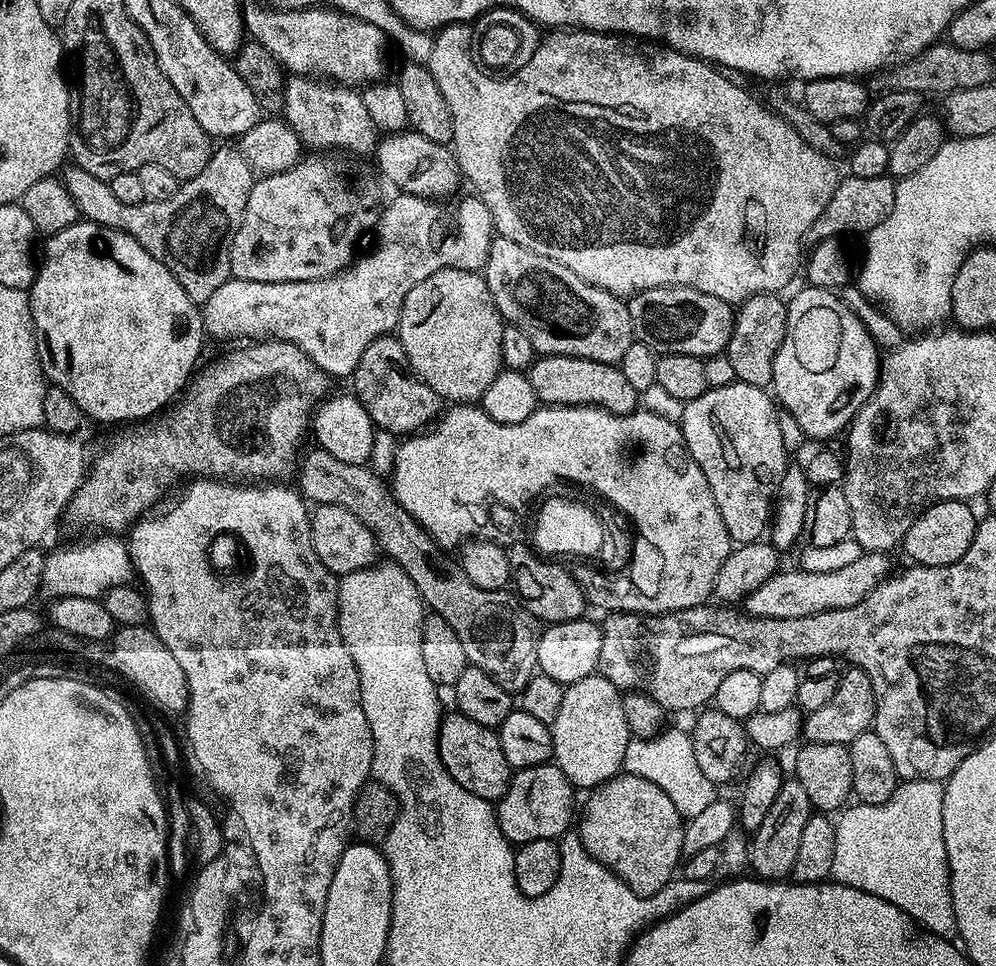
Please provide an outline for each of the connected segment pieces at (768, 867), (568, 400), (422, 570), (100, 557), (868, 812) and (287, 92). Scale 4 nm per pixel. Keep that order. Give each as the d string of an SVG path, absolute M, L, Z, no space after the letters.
M794 778L783 779L779 794L764 821L751 837L748 850L748 866L757 879L781 880L791 875L795 855L798 854L802 829L812 815L812 807L802 784Z
M540 356L528 368L526 373L530 386L534 386L534 394L541 405L549 404L595 404L597 408L604 408L607 412L614 412L624 416L627 412L635 412L638 408L638 393L634 386L630 386L626 374L614 364L603 364L577 356Z
M312 446L306 452L298 460L300 495L312 506L329 504L350 510L354 518L361 520L374 533L383 555L385 552L388 555L385 557L399 564L410 582L416 584L425 605L435 615L450 622L450 630L458 634L458 642L462 642L462 650L466 650L469 665L490 674L490 678L494 678L494 682L498 682L502 690L519 694L526 682L530 682L530 678L538 672L536 663L542 631L541 621L530 615L511 591L482 590L474 586L474 582L470 582L464 572L451 572L444 568L440 561L440 545L395 500L391 487L385 481L383 484L380 481L383 479L371 467L338 462L334 454L319 446Z
M114 534L93 536L96 536L93 540L80 540L77 544L56 548L45 555L40 583L43 595L48 595L48 598L69 596L94 600L103 597L114 586L129 583L133 579L134 569L127 543Z
M905 780L897 783L894 794L886 802L856 802L845 807L834 820L836 837L831 879L837 884L854 886L854 890L866 890L866 894L898 906L898 910L936 936L953 939L957 919L942 834L943 801L941 781Z
M311 76L287 77L284 86L283 119L300 135L301 145L312 150L336 150L345 148L356 156L371 157L376 151L378 130L366 110L363 95L355 87L329 82Z

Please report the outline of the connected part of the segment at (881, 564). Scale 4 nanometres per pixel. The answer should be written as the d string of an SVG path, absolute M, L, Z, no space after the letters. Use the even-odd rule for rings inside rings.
M864 552L857 561L827 574L814 574L801 568L781 570L747 596L742 602L743 611L754 617L800 618L857 605L865 594L889 577L889 559L891 557L887 553Z

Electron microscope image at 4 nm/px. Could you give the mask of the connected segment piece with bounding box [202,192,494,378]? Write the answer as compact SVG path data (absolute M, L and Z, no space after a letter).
M408 192L396 194L379 213L374 229L376 245L372 252L366 253L361 260L359 257L333 276L306 282L250 282L229 278L218 286L218 290L214 290L214 294L210 294L208 300L203 301L205 333L216 340L228 340L231 336L288 340L299 346L330 378L351 377L366 346L370 346L374 338L397 331L402 302L406 302L406 294L410 294L418 282L426 282L430 274L438 274L438 270L443 268L480 272L486 266L494 239L492 215L486 202L475 194L469 194L461 204L444 204L448 203L427 196L411 196Z

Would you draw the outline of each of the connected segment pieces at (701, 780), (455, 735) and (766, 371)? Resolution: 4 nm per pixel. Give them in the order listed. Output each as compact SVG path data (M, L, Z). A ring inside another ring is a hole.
M671 728L655 736L629 739L623 771L629 776L646 778L646 782L658 786L658 790L662 790L662 794L674 802L681 817L691 818L718 798L718 788L702 774L702 770L698 770L698 758L694 758L691 735L687 731L679 732Z
M452 710L440 721L438 754L442 766L446 766L450 778L454 778L462 790L470 790L470 794L493 802L499 802L506 794L514 770L506 762L506 754L502 754L497 729L482 726L482 722L474 722L474 718L466 718L466 714Z
M763 292L754 294L739 305L726 353L739 383L763 389L771 385L774 378L774 358L786 338L788 321L788 305L780 299L775 292Z

